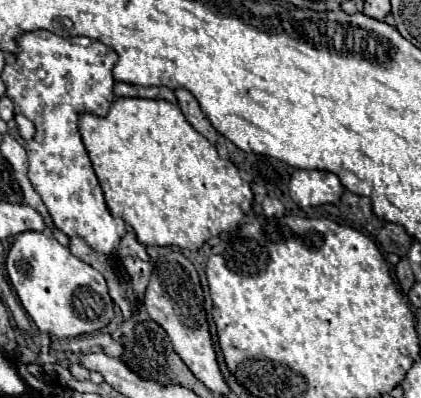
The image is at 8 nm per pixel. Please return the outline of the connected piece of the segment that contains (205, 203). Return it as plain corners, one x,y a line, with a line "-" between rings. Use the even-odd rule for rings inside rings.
117,98
107,116
85,112
79,116
79,132
93,170
105,194
109,212
123,218
145,246
179,246
197,250
211,236
239,228
243,216
251,208
251,188
239,176
239,170
229,160
221,160
217,148
199,134
183,116
177,104
167,100

